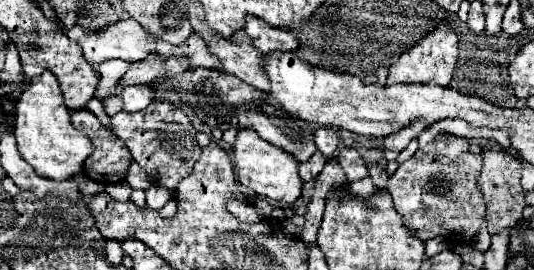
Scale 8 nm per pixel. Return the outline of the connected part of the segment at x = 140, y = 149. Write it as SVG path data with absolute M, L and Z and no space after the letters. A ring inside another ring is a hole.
M154 100L142 112L118 112L110 118L112 128L120 140L128 146L132 158L148 172L148 178L156 184L162 184L174 190L186 176L190 176L192 166L200 156L200 146L196 142L196 130L184 130L184 112L170 104ZM166 116L178 116L178 132L172 132L166 124ZM182 118L182 120L180 120Z

